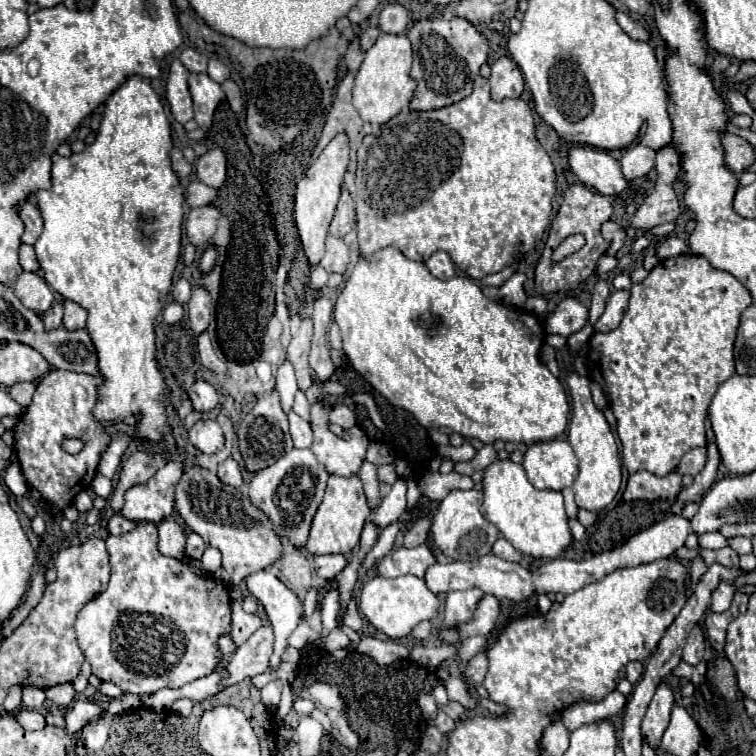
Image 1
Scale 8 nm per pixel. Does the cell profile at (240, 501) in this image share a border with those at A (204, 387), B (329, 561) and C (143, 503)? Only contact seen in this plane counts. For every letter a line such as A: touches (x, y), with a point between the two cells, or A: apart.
A: apart
B: apart
C: touches (174, 487)

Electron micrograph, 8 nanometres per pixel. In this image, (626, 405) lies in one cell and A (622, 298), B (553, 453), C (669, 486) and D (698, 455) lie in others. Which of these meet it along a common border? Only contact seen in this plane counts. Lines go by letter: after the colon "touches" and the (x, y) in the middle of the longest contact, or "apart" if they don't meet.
A: touches (620, 322)
B: apart
C: touches (653, 473)
D: touches (688, 451)

